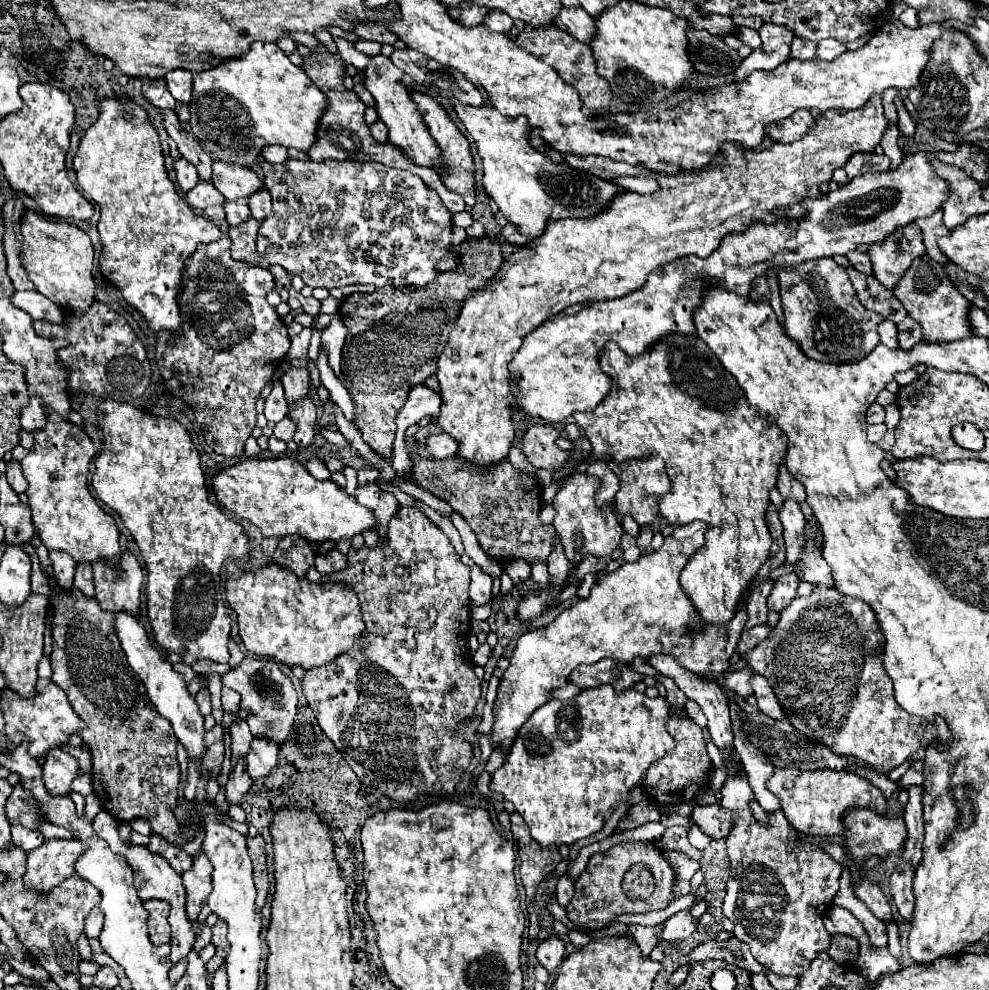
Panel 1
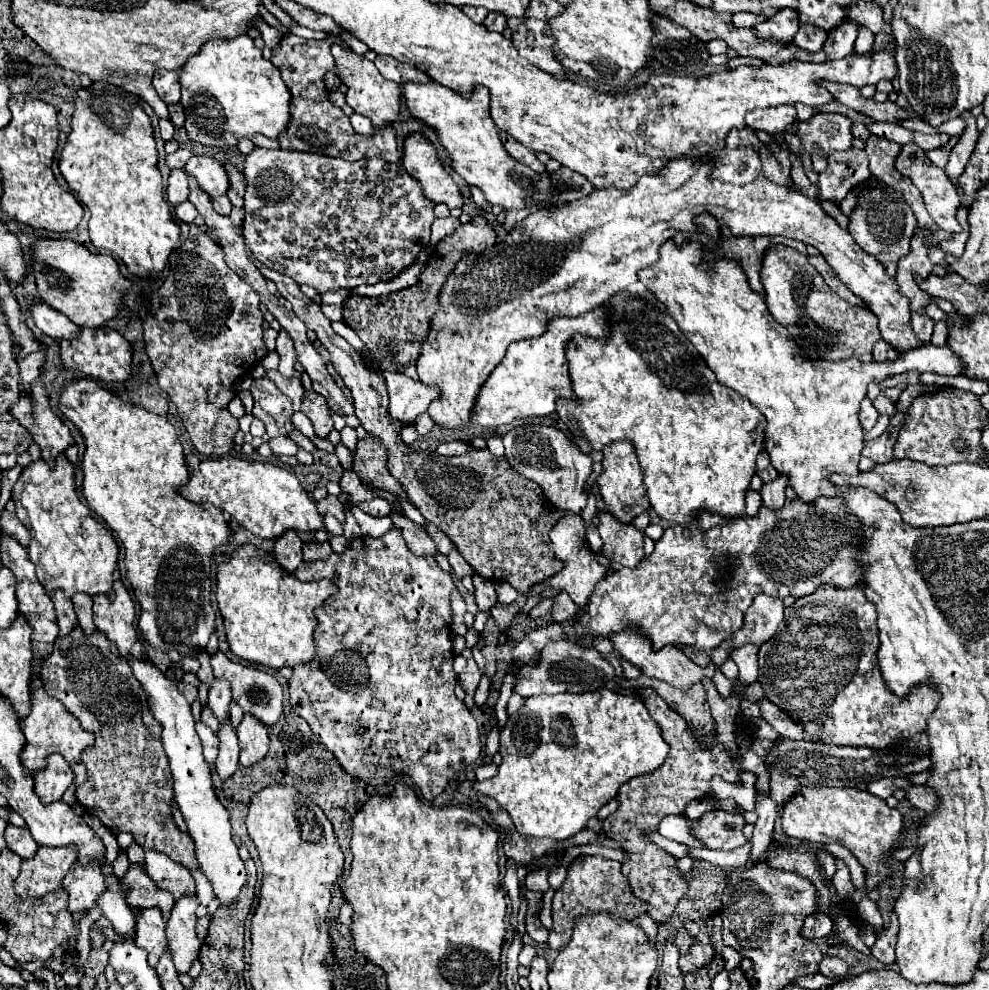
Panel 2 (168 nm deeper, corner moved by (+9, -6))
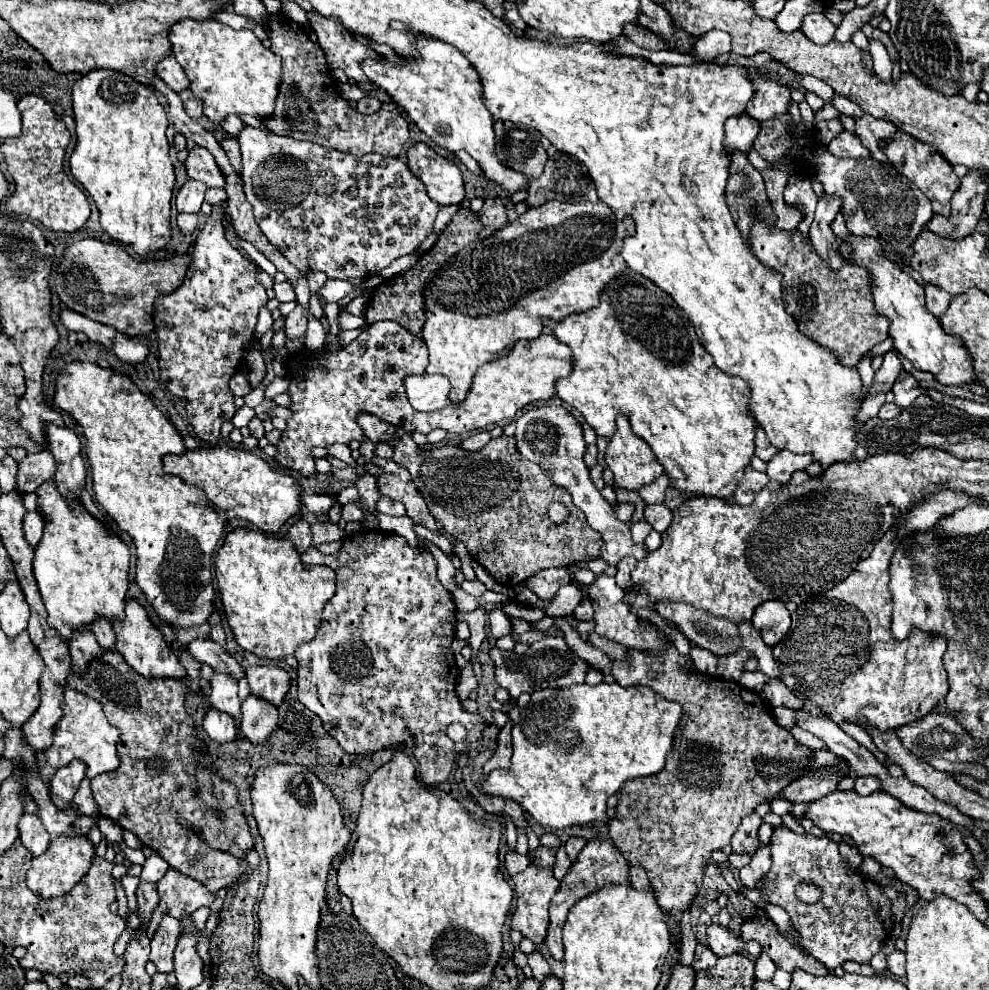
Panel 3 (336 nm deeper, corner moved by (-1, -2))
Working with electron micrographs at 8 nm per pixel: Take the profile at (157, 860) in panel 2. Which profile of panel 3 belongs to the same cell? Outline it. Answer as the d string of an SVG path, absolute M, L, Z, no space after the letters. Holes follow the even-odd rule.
M168 869L168 873L158 881L158 895L160 901L152 911L148 935L158 929L164 915L180 919L200 907L210 907L210 903L214 901L214 895L200 881L194 881L192 877L186 877L176 869Z

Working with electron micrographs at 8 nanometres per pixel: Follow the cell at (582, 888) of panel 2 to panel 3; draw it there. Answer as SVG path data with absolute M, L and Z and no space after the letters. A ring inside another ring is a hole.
M590 839L584 845L584 849L578 853L578 859L568 869L566 877L560 881L560 887L558 887L556 895L550 901L550 927L548 927L548 935L546 935L546 941L544 943L546 943L550 955L556 961L562 961L562 957L564 957L562 927L566 923L566 915L568 915L570 907L578 899L594 893L604 883L624 883L624 885L628 885L628 861L622 857L622 853L616 849L616 845L610 839Z

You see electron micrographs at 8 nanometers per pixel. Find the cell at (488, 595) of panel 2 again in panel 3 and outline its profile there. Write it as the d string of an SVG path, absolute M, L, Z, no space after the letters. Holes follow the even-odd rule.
M496 607L496 609L492 609L492 611L488 613L488 621L490 621L488 627L490 627L490 635L492 635L492 637L500 639L500 637L512 633L512 629L510 629L510 619L504 615L504 611L502 611L500 607Z

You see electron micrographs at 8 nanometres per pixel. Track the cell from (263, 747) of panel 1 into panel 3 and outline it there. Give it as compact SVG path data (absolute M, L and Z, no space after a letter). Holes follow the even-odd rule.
M248 695L242 701L240 731L252 743L262 743L278 725L278 709L260 697Z

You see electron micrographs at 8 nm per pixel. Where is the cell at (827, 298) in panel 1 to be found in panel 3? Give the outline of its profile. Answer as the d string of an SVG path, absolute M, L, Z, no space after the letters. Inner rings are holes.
M762 221L752 223L748 241L762 263L784 275L782 295L786 311L796 319L802 333L830 349L842 365L856 367L864 353L888 337L890 321L874 307L870 273L866 269L844 261L838 271L832 271L806 235L800 231L782 231Z

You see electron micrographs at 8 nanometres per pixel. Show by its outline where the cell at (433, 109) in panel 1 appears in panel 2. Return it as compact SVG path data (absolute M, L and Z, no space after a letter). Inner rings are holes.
M422 133L406 137L402 165L414 179L420 181L430 201L446 203L450 209L464 205L464 197L456 181L440 161L436 147Z

